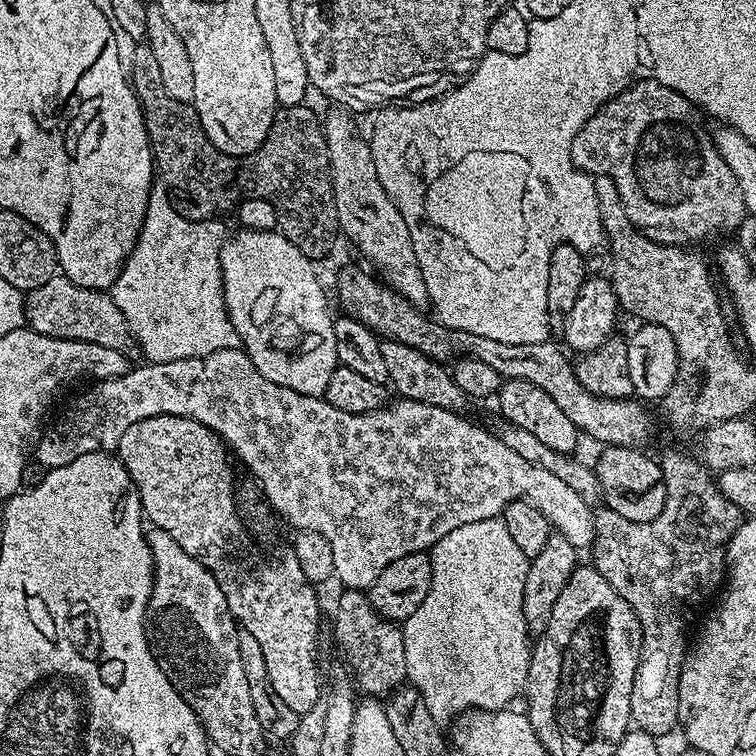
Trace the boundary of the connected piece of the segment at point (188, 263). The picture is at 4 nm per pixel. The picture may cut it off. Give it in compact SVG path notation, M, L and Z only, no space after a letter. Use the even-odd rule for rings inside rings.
M158 182L148 191L148 205L140 236L132 248L132 253L120 267L120 276L112 283L110 295L113 302L122 310L132 331L139 351L144 351L145 361L161 364L182 358L198 358L214 354L218 350L240 348L240 339L234 326L228 320L224 309L224 287L220 269L220 247L226 239L226 231L219 219L187 220L174 210L166 190Z

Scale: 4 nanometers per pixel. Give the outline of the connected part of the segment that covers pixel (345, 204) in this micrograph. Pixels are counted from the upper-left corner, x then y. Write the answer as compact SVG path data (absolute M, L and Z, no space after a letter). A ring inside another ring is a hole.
M340 106L333 109L333 112L323 113L322 123L341 233L356 243L357 250L373 264L371 267L383 283L416 308L427 309L426 281L422 279L422 266L418 266L418 258L414 254L414 242L410 242L406 218L402 218L398 206L394 206L378 178L371 143L360 137L356 120L348 110Z

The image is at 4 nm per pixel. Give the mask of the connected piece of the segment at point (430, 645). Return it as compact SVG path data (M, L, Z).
M500 518L470 522L466 526L458 526L458 530L450 530L450 534L446 534L446 538L442 538L430 549L430 555L432 557L432 589L430 594L426 594L422 606L418 606L418 610L414 610L414 614L410 614L410 618L403 621L402 624L404 641L406 642L407 683L420 691L426 702L426 710L430 710L430 714L441 722L452 719L455 721L457 717L471 709L492 712L507 709L513 703L511 700L519 692L521 695L525 691L528 682L528 660L532 657L533 645L530 640L528 644L530 629L524 617L524 591L526 590L526 574L530 558L526 554L522 554L522 550L518 550L518 545L514 543L510 530L506 530L504 521Z

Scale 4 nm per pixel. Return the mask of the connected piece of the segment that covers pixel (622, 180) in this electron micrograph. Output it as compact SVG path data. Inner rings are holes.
M641 80L599 108L586 126L578 130L572 143L574 166L593 178L610 177L614 186L618 186L620 204L630 222L643 236L659 244L696 246L699 240L715 232L735 233L746 215L734 172L715 148L713 133L704 129L695 114L694 105L680 92L662 86L659 80Z

